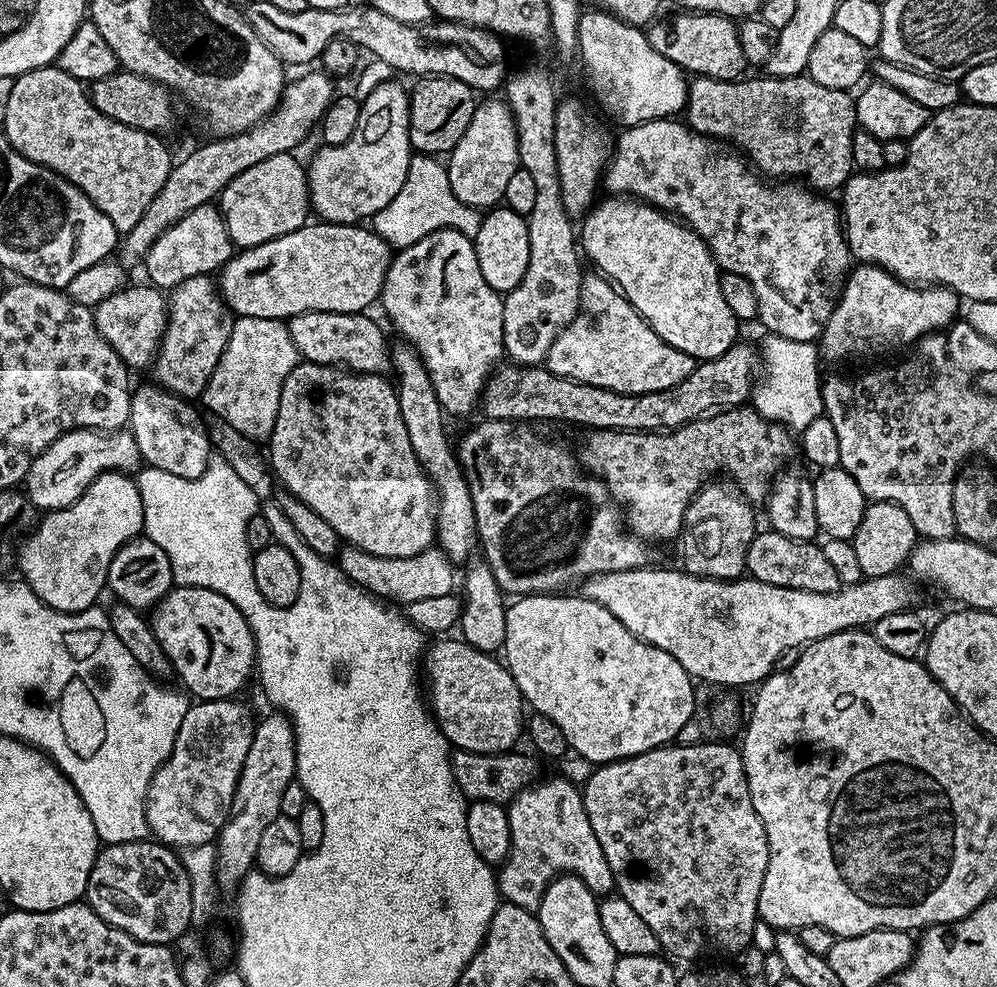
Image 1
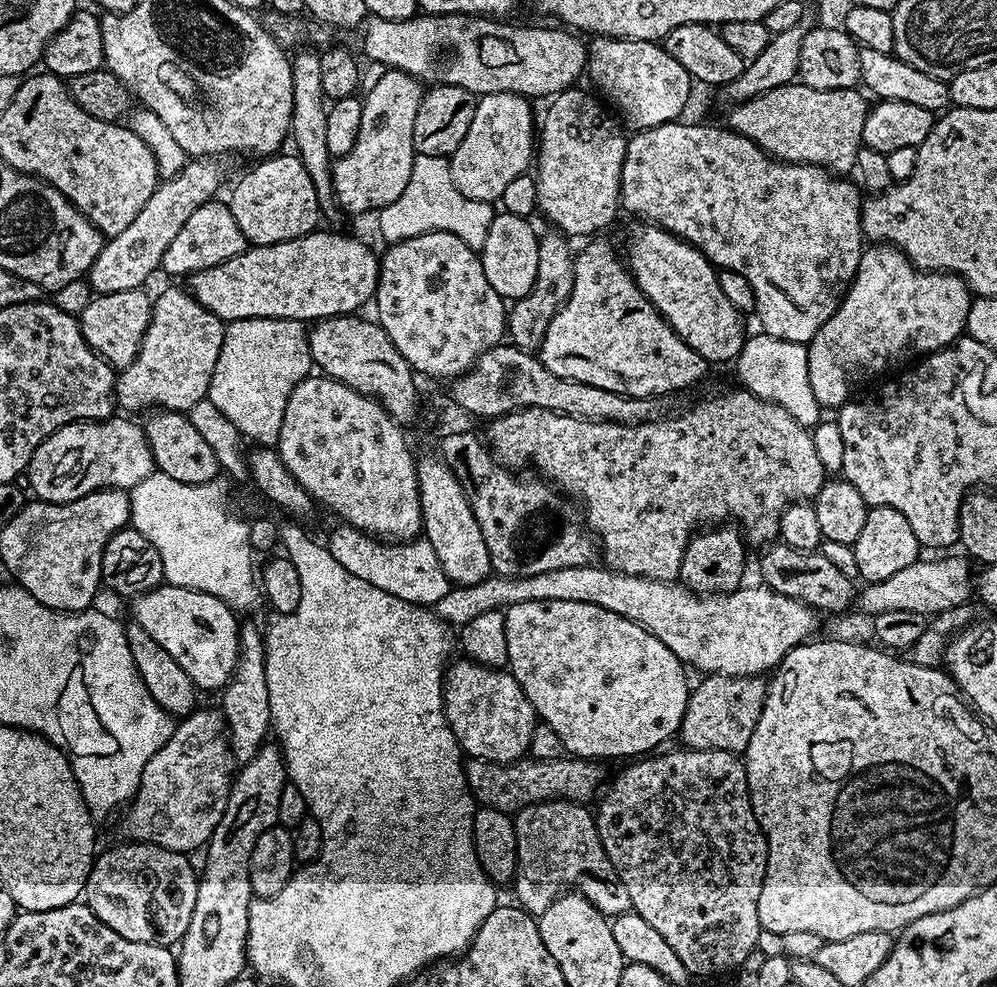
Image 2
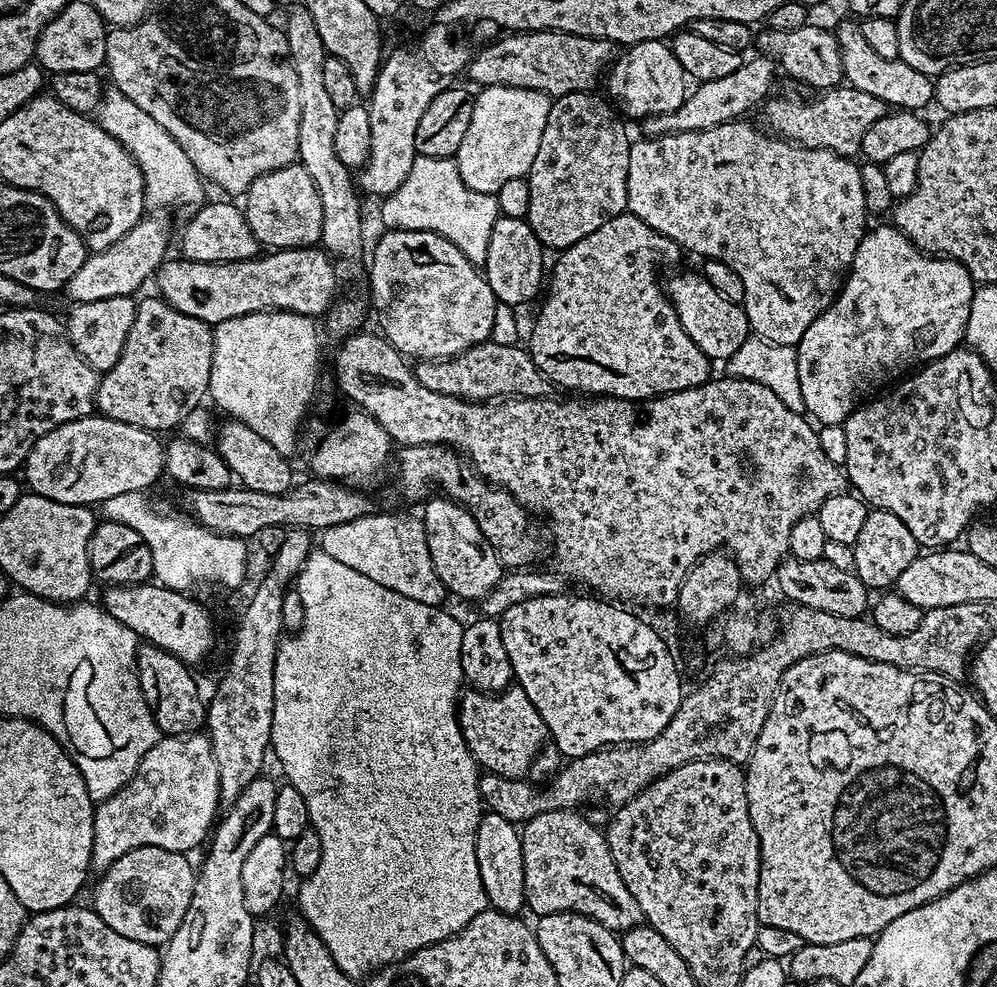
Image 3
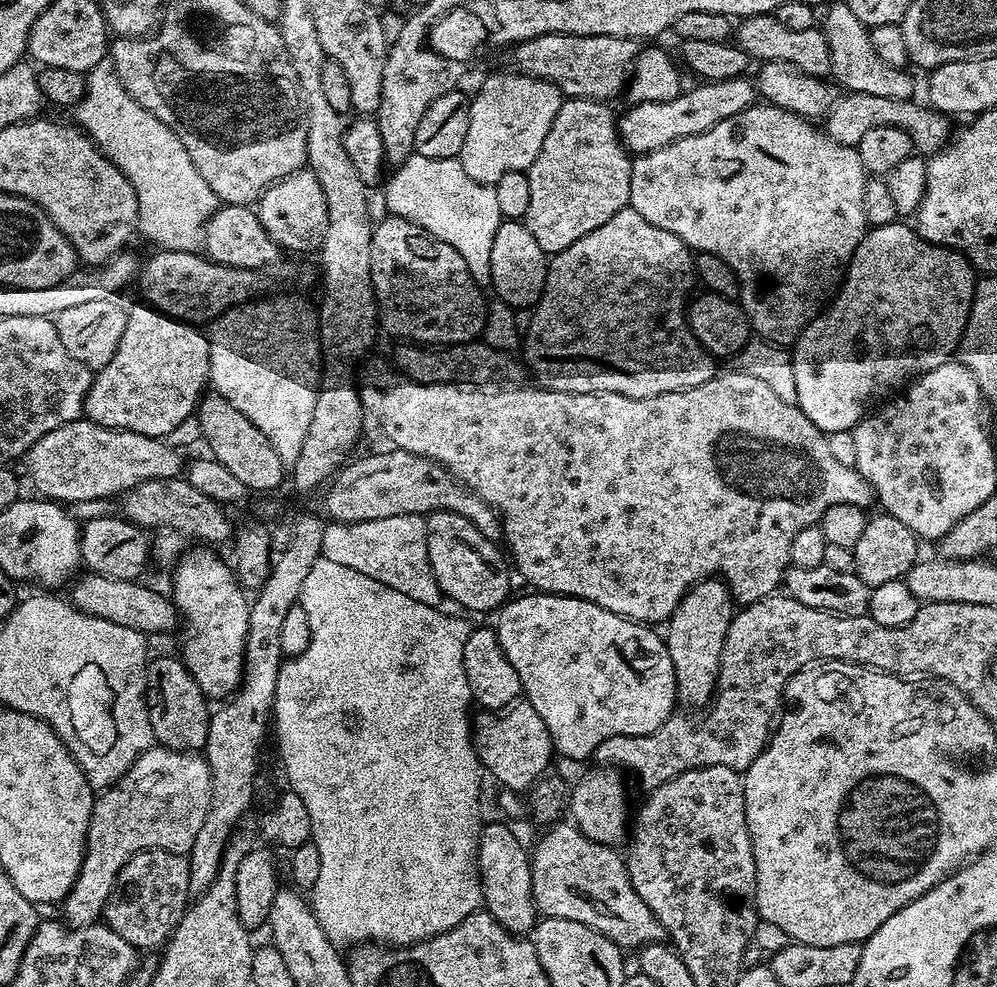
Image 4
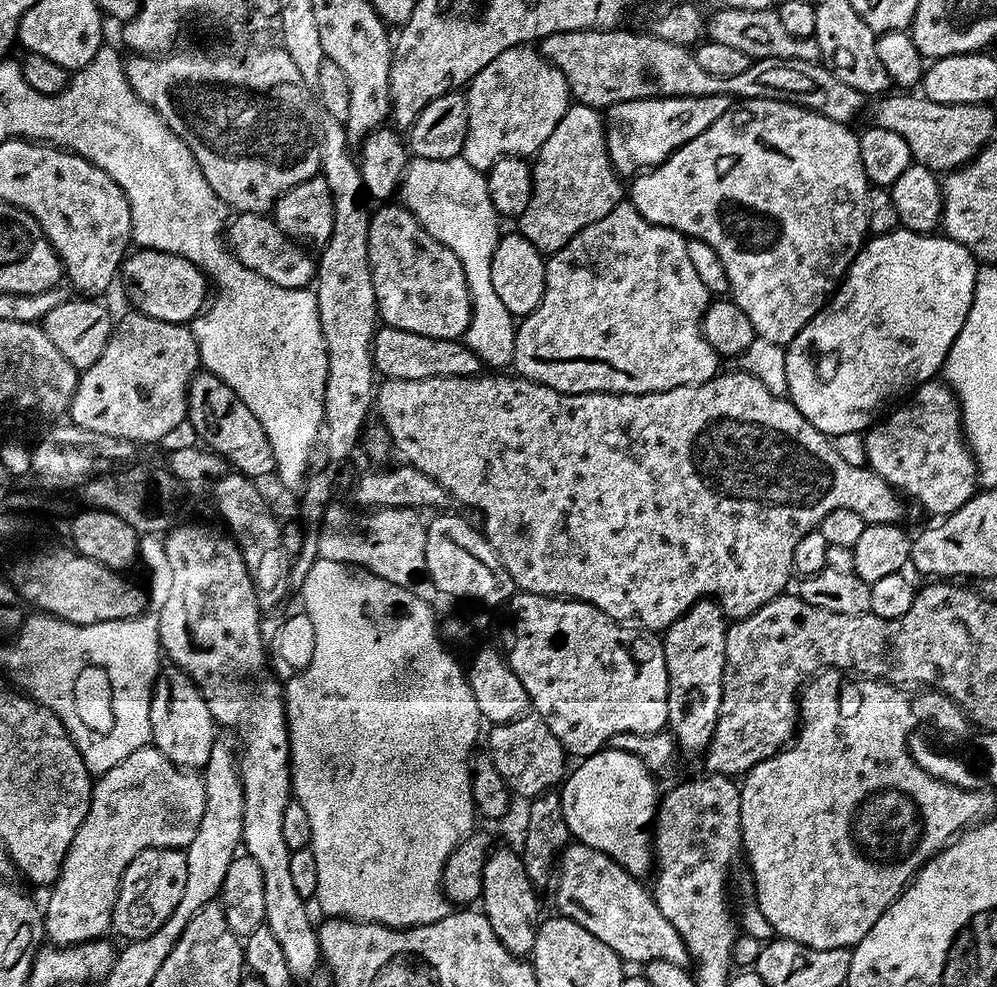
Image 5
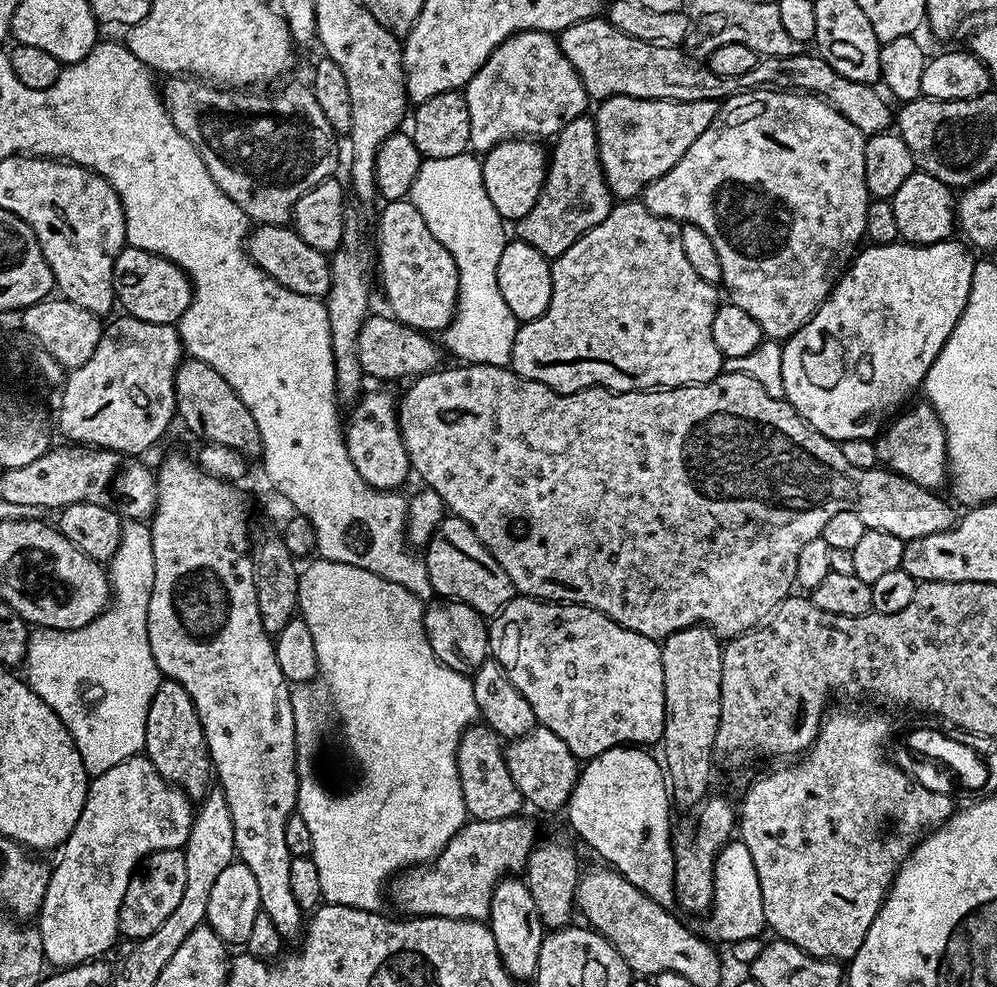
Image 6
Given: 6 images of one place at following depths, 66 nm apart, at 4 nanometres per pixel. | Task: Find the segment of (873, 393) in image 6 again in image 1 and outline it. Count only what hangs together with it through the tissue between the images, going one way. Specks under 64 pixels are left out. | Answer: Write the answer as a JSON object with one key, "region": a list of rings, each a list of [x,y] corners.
{"region":[[[860,264],[853,267],[848,273],[848,280],[844,283],[844,292],[840,295],[840,300],[836,303],[836,309],[830,319],[824,324],[824,331],[818,337],[818,351],[825,361],[828,360],[848,360],[851,356],[884,356],[887,352],[896,352],[899,348],[907,349],[909,346],[915,345],[916,341],[921,340],[923,336],[931,336],[933,332],[941,331],[948,327],[957,319],[956,311],[959,310],[962,300],[950,288],[941,288],[939,286],[913,286],[904,283],[899,276],[892,272],[887,272],[885,268],[879,268],[876,264]]]}

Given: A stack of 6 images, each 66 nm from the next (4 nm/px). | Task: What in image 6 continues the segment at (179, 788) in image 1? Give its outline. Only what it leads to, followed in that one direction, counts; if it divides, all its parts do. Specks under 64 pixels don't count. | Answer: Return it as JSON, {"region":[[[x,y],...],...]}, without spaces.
{"region":[[[143,754],[110,766],[101,776],[91,777],[82,814],[72,833],[64,839],[56,865],[51,865],[46,894],[38,913],[42,950],[49,965],[57,964],[55,967],[63,970],[95,961],[103,957],[100,956],[103,952],[113,951],[120,932],[122,898],[126,898],[130,878],[150,854],[171,848],[183,849],[192,829],[193,815],[193,801],[181,788],[168,784]]]}

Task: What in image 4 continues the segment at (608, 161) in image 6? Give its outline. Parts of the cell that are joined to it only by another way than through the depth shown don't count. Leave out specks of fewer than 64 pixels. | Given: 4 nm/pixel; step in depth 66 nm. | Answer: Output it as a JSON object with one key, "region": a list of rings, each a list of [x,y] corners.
{"region":[[[744,76],[732,80],[710,80],[697,83],[697,88],[681,91],[670,101],[642,101],[633,103],[619,117],[618,131],[620,143],[629,153],[639,154],[665,148],[687,136],[702,134],[718,122],[751,108],[757,103],[758,93],[755,83]]]}

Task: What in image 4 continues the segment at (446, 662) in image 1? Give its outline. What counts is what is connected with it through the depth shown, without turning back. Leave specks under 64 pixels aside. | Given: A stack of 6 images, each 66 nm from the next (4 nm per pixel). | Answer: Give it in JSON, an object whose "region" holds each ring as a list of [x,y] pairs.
{"region":[[[517,702],[511,708],[487,718],[489,720],[473,723],[472,726],[472,744],[476,747],[476,756],[483,771],[487,775],[489,772],[501,784],[501,789],[527,793],[532,783],[549,771],[551,764],[548,763],[554,757],[552,735],[550,730],[546,730],[546,722],[542,722],[542,714],[538,714],[530,703]]]}

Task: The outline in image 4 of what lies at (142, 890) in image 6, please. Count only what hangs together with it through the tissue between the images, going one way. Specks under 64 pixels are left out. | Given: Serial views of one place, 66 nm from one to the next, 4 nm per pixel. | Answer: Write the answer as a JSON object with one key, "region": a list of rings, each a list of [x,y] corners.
{"region":[[[149,848],[146,852],[134,854],[126,862],[126,866],[122,866],[122,870],[116,875],[116,885],[113,886],[110,898],[102,913],[103,923],[112,928],[114,934],[126,938],[126,942],[133,944],[137,950],[159,949],[171,936],[180,919],[184,917],[184,910],[190,903],[189,886],[188,861],[181,853],[164,852],[161,848]]]}

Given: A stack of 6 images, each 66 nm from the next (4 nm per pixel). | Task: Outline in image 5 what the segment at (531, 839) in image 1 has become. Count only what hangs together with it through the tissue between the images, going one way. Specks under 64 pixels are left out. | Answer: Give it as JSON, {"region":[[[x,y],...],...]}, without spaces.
{"region":[[[577,842],[569,843],[558,857],[558,875],[555,880],[555,911],[568,920],[578,922],[578,926],[590,930],[590,934],[594,934],[598,942],[606,942],[606,946],[610,946],[610,950],[614,950],[614,954],[618,954],[621,961],[629,965],[630,963],[637,964],[637,966],[649,964],[651,960],[683,965],[689,963],[690,957],[686,942],[682,940],[678,930],[670,926],[670,918],[666,918],[666,914],[658,910],[656,897],[647,887],[643,888],[644,884],[628,873],[626,868],[623,868],[614,858],[608,857],[601,850],[591,849],[590,846]]]}

